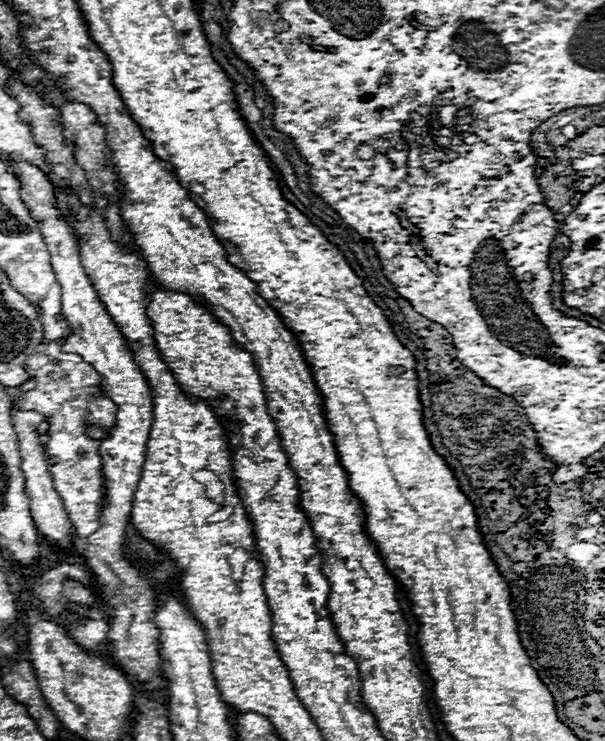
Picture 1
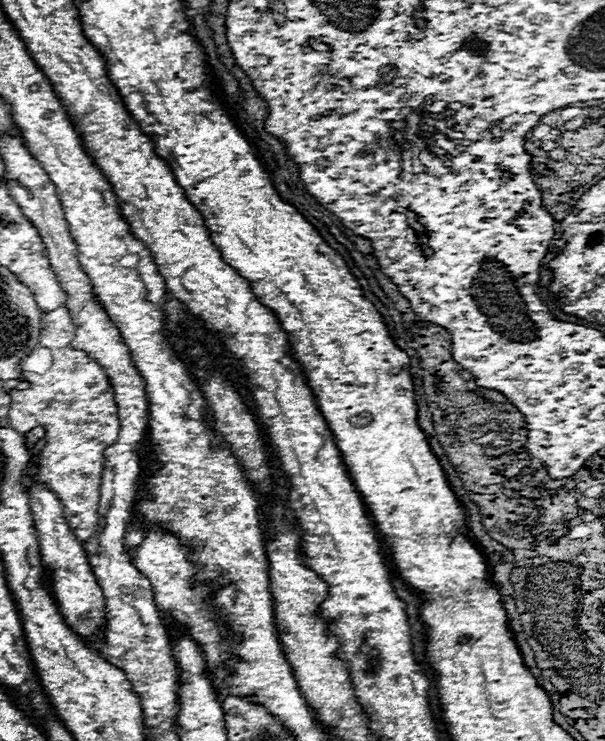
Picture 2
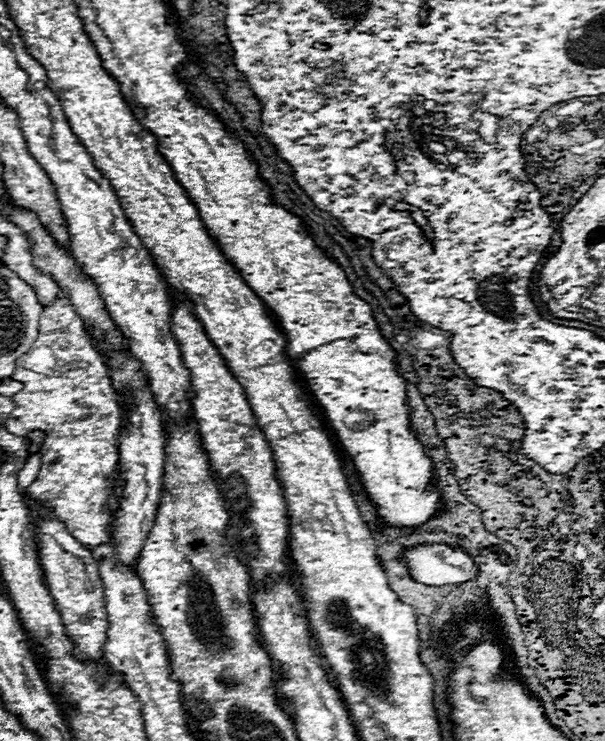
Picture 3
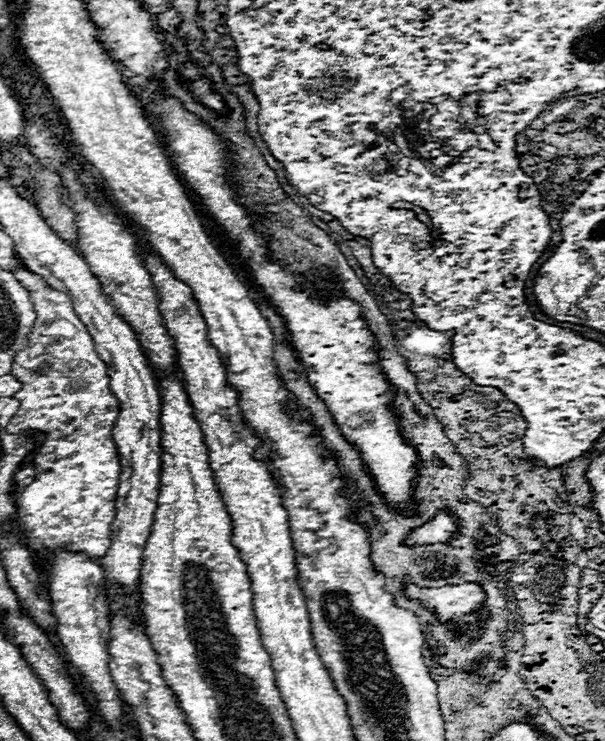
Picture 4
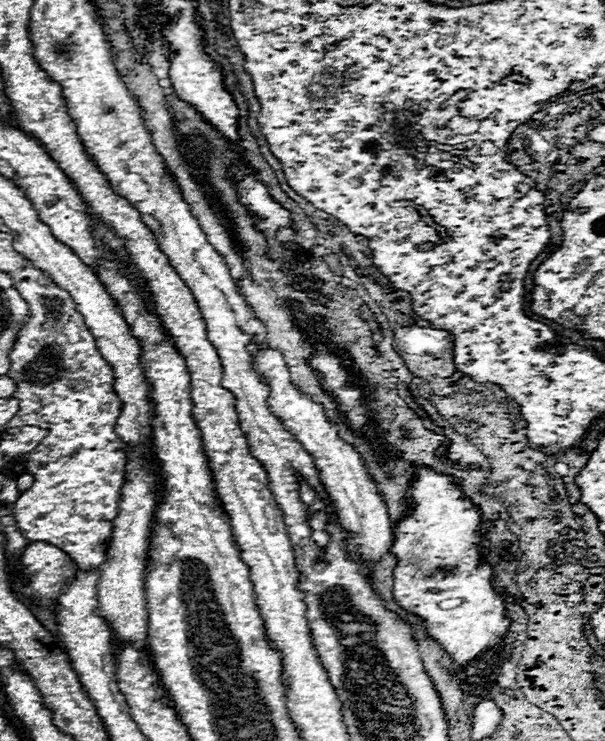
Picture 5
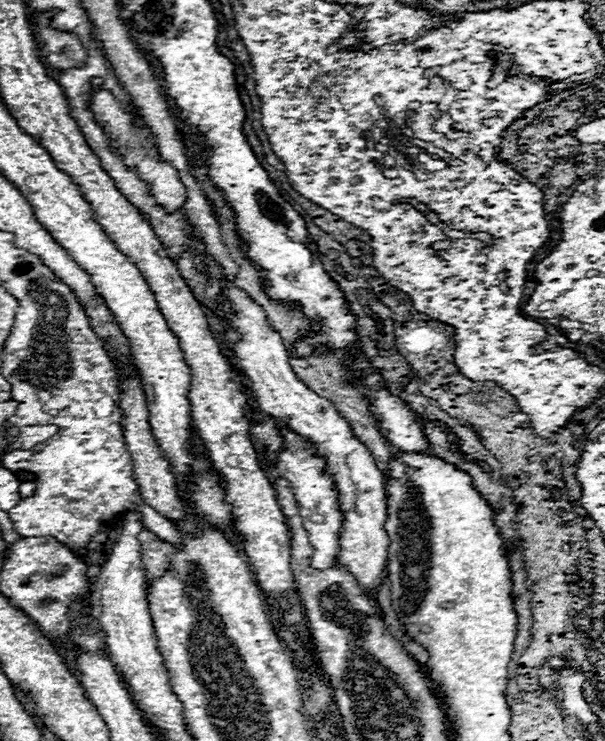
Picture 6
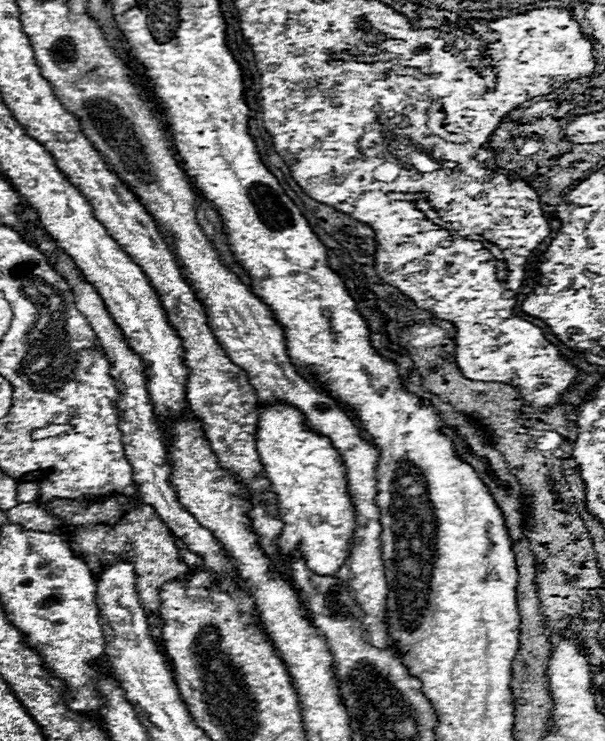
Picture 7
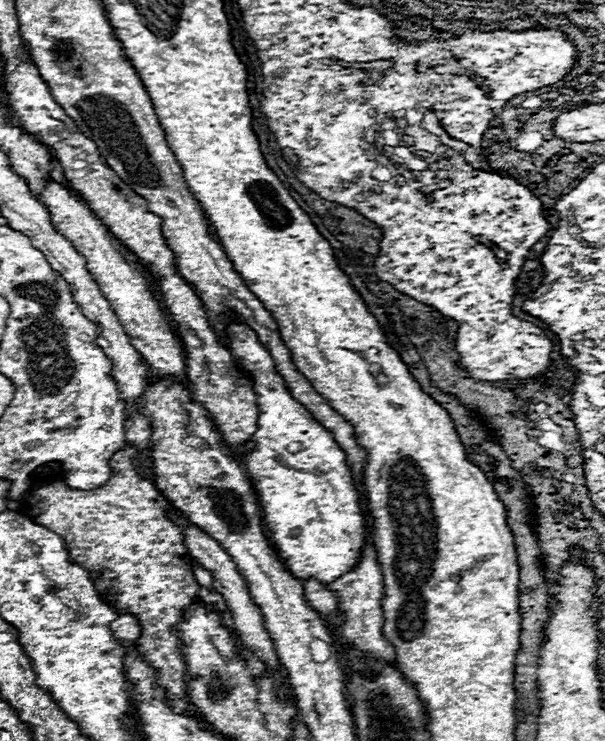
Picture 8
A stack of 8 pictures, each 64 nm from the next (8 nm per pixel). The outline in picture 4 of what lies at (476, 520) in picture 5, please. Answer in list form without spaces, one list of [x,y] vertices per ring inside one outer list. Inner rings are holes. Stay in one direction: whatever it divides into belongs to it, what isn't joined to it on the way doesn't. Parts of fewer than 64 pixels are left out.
[[[438,514],[432,522],[416,528],[410,532],[408,544],[432,544],[432,542],[444,542],[450,538],[450,534],[456,530],[454,518],[448,514]],[[462,584],[462,586],[444,586],[444,588],[418,588],[406,586],[408,596],[422,600],[424,606],[436,608],[440,620],[458,618],[460,622],[476,620],[474,608],[484,600],[484,592],[478,584]]]

